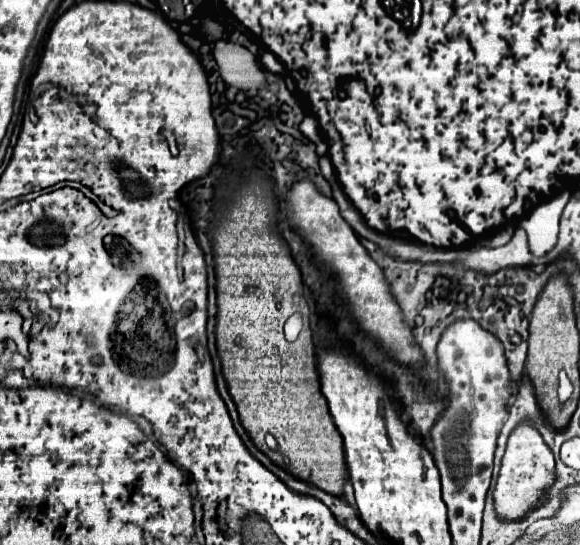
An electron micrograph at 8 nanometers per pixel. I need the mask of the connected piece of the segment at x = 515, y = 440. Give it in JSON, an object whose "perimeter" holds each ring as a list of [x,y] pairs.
{"perimeter":[[[525,418],[523,422],[517,424],[517,428],[511,432],[511,436],[507,440],[499,480],[497,480],[497,486],[493,492],[497,516],[507,518],[507,520],[523,518],[531,508],[535,508],[539,504],[539,496],[553,484],[553,480],[555,480],[553,452],[545,444],[545,440],[539,434],[539,430],[535,428],[535,424],[529,418]]]}

